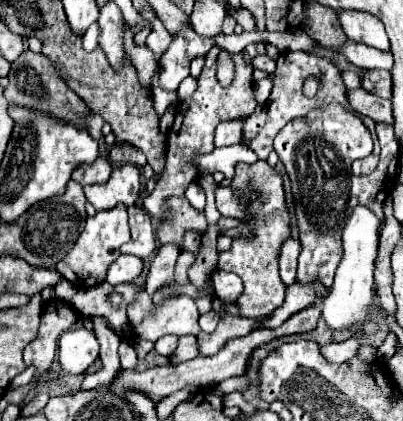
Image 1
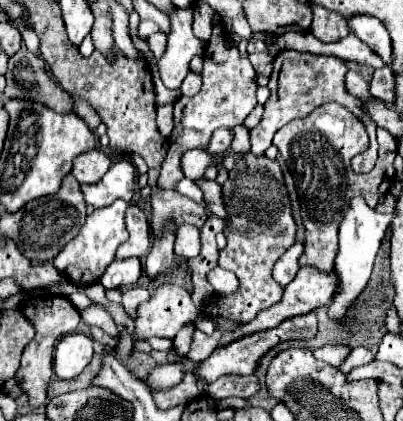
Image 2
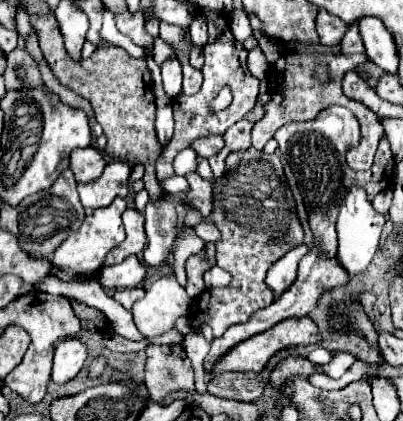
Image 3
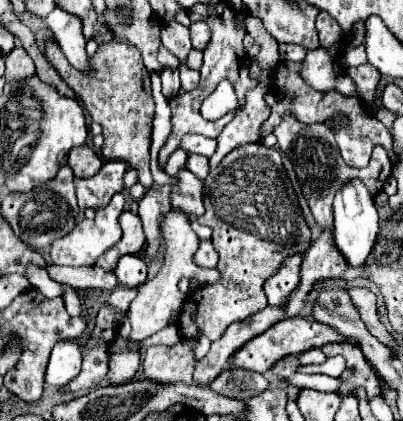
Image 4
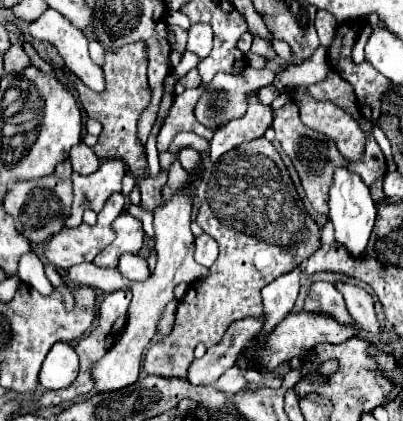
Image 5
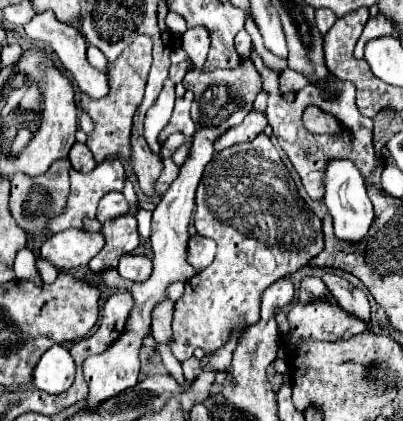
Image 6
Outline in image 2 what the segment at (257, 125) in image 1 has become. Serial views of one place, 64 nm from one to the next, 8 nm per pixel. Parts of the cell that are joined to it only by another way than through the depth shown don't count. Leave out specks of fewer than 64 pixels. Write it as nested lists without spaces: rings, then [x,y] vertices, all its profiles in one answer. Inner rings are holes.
[[[257,104],[253,111],[248,115],[246,120],[243,122],[243,125],[251,130],[255,128],[262,119],[264,107],[262,105]]]

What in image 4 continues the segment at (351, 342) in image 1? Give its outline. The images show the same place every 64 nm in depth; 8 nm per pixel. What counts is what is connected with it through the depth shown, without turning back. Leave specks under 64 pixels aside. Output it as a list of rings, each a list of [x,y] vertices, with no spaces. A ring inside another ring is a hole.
[[[312,348],[312,350],[308,350],[308,352],[302,354],[300,364],[320,364],[324,360],[326,360],[326,354],[320,348]]]

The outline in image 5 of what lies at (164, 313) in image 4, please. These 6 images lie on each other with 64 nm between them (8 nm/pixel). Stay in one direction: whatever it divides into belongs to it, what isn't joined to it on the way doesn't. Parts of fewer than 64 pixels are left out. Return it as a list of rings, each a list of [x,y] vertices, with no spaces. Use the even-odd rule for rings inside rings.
[[[178,190],[170,202],[164,202],[154,212],[154,240],[156,240],[156,254],[158,264],[154,274],[140,284],[134,284],[128,280],[126,288],[132,292],[132,302],[128,308],[128,322],[122,332],[122,336],[114,342],[114,346],[94,364],[92,376],[96,382],[98,392],[106,390],[118,390],[124,386],[130,386],[138,380],[140,364],[142,364],[142,352],[150,344],[152,336],[156,334],[156,326],[160,322],[160,314],[168,306],[170,300],[176,300],[174,288],[180,282],[196,282],[208,276],[208,268],[194,262],[194,234],[190,230],[192,220],[192,196],[194,190]]]

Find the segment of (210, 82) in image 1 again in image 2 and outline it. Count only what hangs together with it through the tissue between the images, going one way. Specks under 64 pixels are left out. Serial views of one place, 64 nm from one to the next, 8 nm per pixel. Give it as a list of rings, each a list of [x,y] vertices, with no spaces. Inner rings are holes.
[[[216,20],[212,38],[208,42],[206,54],[204,54],[204,70],[202,70],[202,88],[196,96],[192,98],[178,98],[176,112],[174,112],[174,130],[168,138],[168,154],[162,164],[162,172],[158,178],[158,188],[164,190],[176,190],[178,182],[184,178],[180,158],[186,150],[192,148],[208,148],[208,142],[212,138],[212,132],[218,126],[238,126],[240,122],[246,120],[246,116],[252,112],[256,106],[256,72],[248,60],[248,56],[242,56],[238,48],[228,48],[226,46],[226,30],[222,20]]]

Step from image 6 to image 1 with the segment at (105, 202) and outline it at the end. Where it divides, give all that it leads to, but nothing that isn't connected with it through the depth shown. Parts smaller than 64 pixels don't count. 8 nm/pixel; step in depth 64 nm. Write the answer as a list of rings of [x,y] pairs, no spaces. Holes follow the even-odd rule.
[[[118,204],[112,210],[104,210],[104,212],[96,212],[96,216],[90,216],[86,220],[86,226],[80,234],[80,238],[76,240],[72,252],[68,252],[68,256],[64,258],[64,262],[58,264],[58,272],[62,276],[66,276],[68,280],[72,280],[74,286],[78,288],[92,288],[98,286],[106,280],[106,272],[108,266],[120,256],[120,246],[124,242],[128,242],[130,236],[130,228],[128,228],[128,212],[122,204]]]

